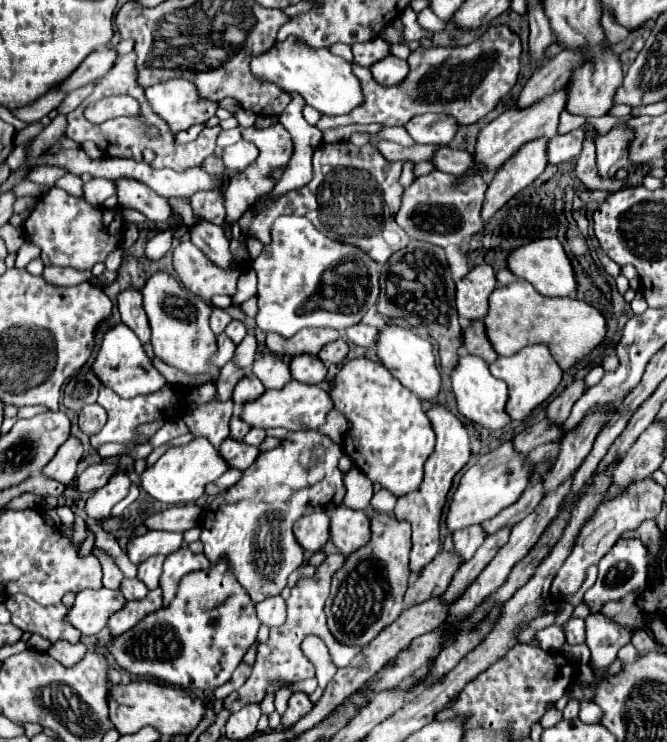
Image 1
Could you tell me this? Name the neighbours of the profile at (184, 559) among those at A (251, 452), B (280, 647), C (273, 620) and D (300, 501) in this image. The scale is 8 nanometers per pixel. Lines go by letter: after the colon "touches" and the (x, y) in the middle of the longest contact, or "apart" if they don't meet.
A: apart
B: apart
C: apart
D: touches (206, 558)

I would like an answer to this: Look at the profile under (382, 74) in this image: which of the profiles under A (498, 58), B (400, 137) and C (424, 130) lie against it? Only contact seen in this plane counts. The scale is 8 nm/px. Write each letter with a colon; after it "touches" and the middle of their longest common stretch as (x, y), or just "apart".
A: touches (392, 85)
B: apart
C: apart

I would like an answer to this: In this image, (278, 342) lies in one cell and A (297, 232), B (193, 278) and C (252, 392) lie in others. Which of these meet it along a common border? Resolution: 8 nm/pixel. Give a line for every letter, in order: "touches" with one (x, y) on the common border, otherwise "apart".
A: touches (302, 329)
B: apart
C: apart

